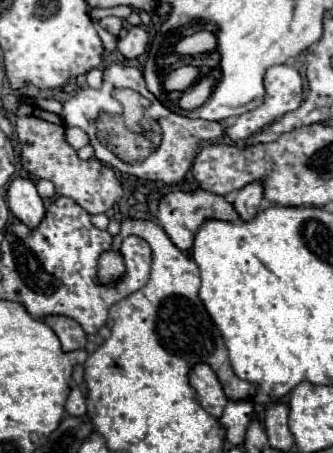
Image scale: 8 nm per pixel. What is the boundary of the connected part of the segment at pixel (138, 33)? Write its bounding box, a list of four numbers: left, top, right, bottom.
[117,26,149,58]

